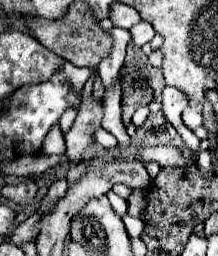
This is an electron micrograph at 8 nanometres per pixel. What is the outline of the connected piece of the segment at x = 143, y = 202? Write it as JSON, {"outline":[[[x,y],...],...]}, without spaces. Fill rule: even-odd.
{"outline":[[[133,190],[133,194],[129,196],[127,202],[129,202],[131,216],[143,218],[143,208],[147,206],[147,194],[145,194],[145,190]]]}

